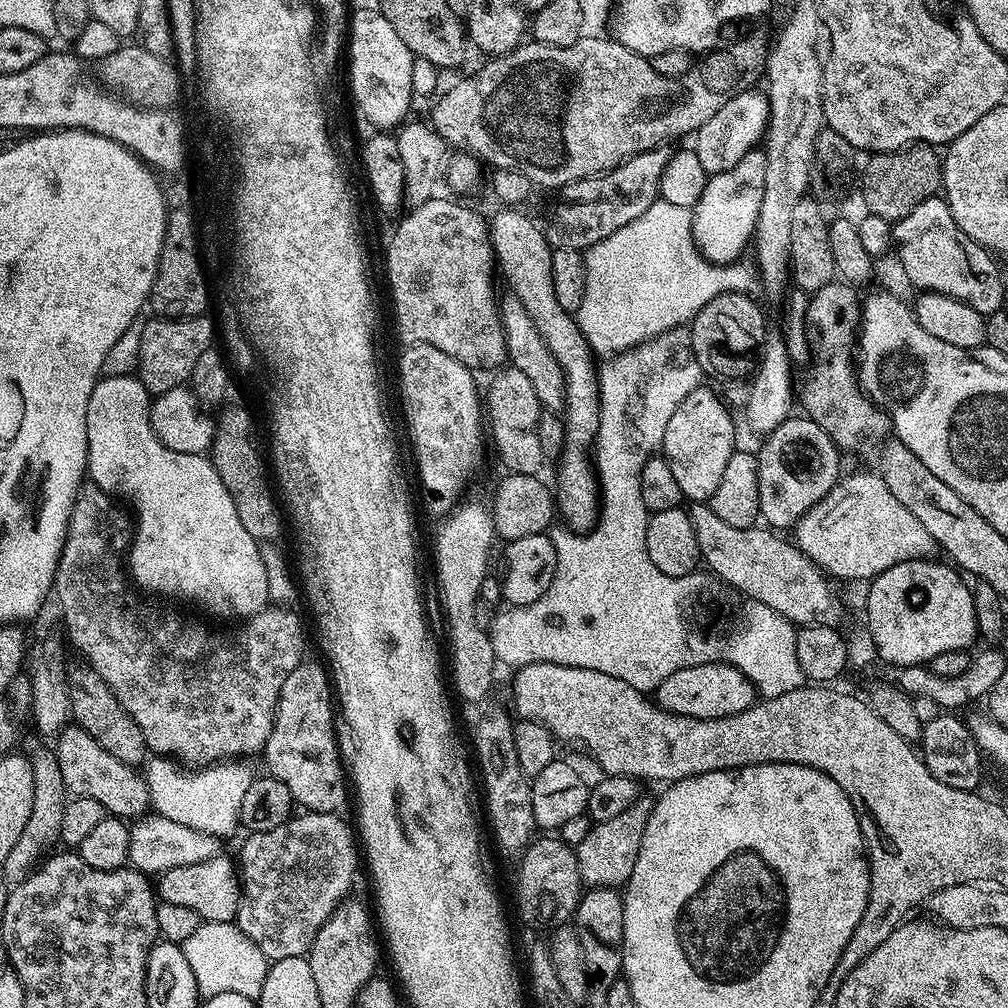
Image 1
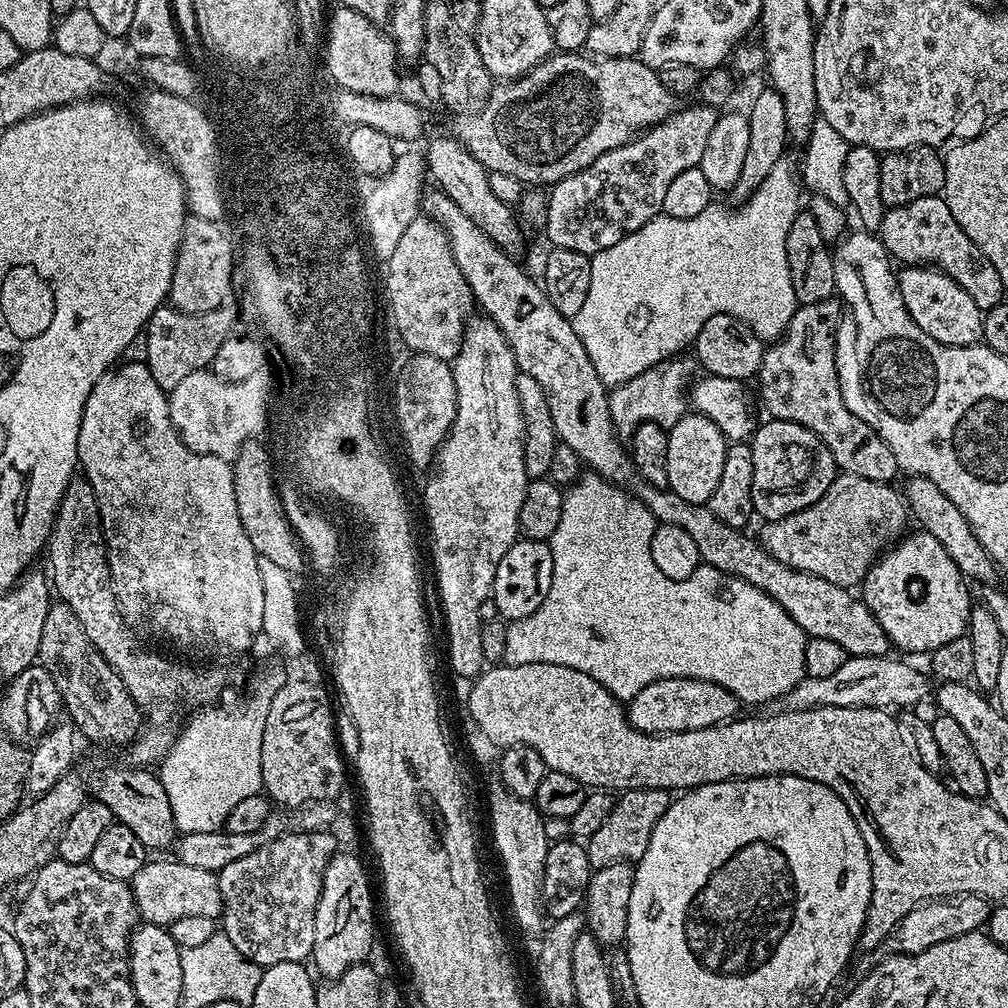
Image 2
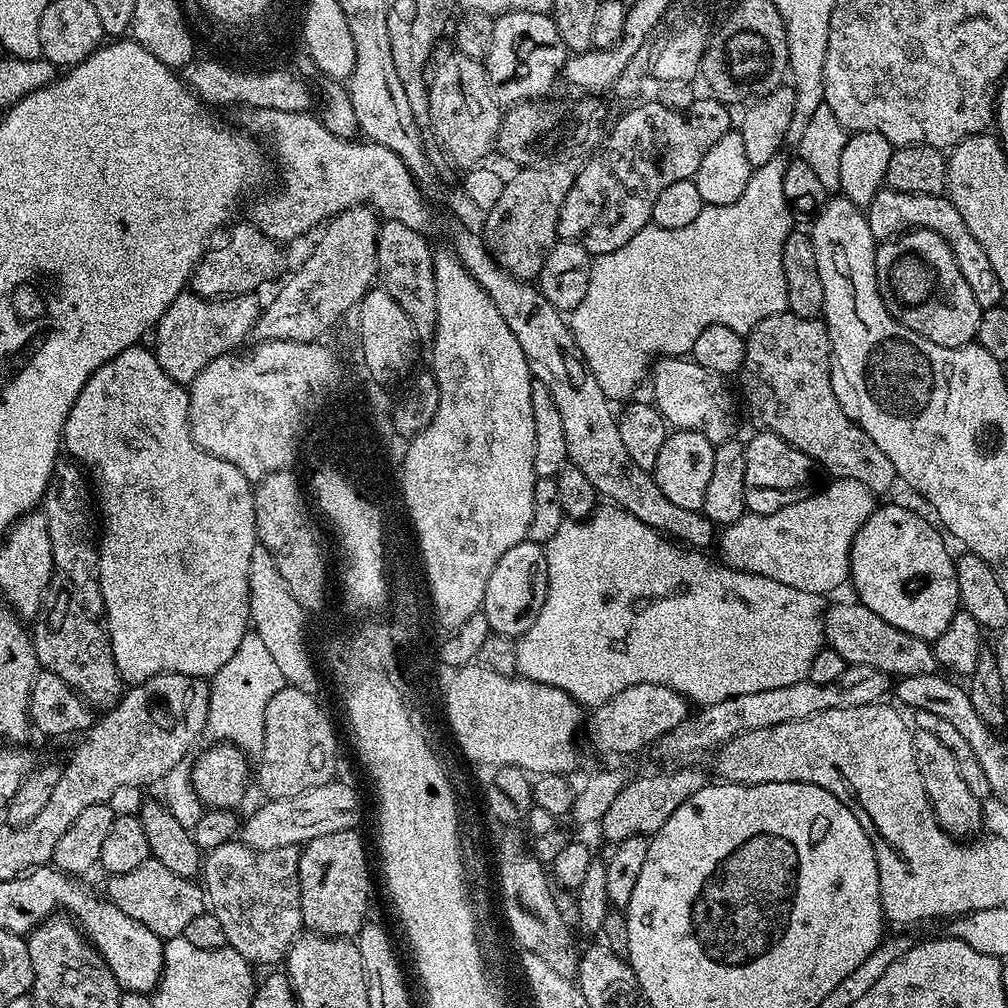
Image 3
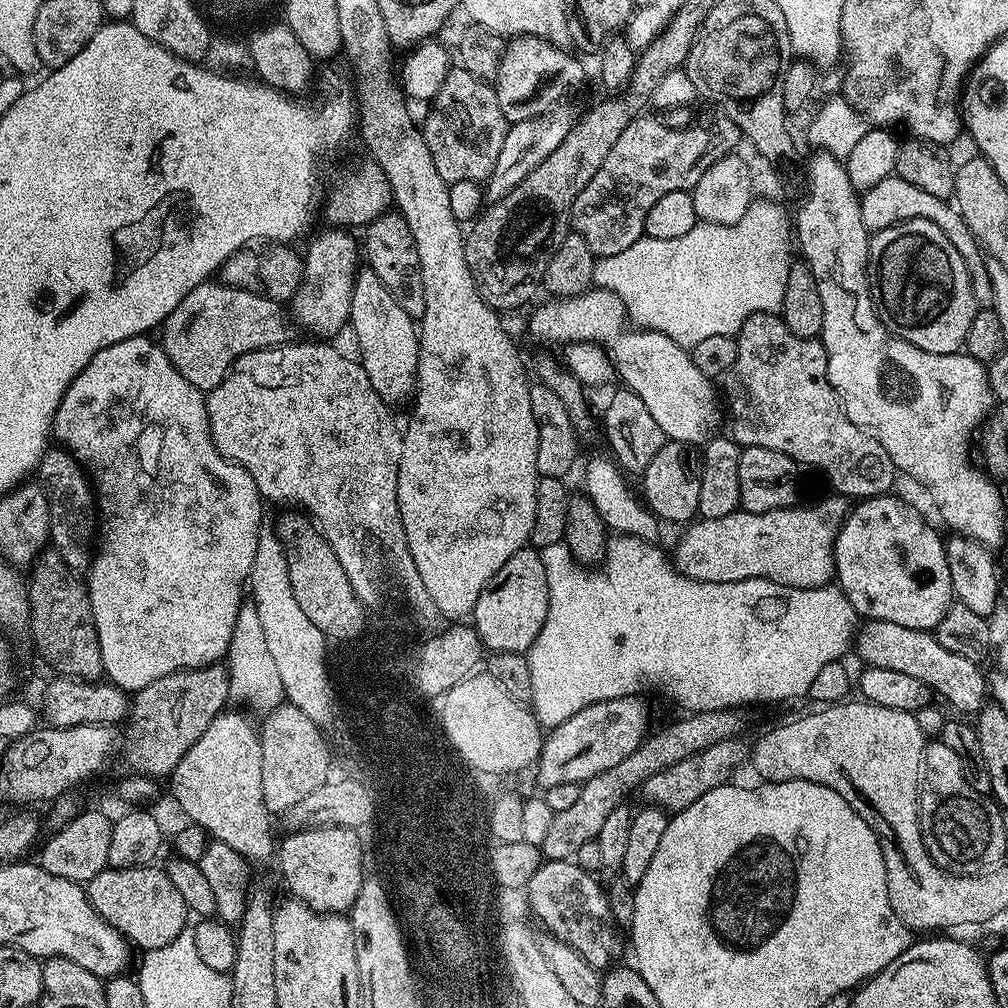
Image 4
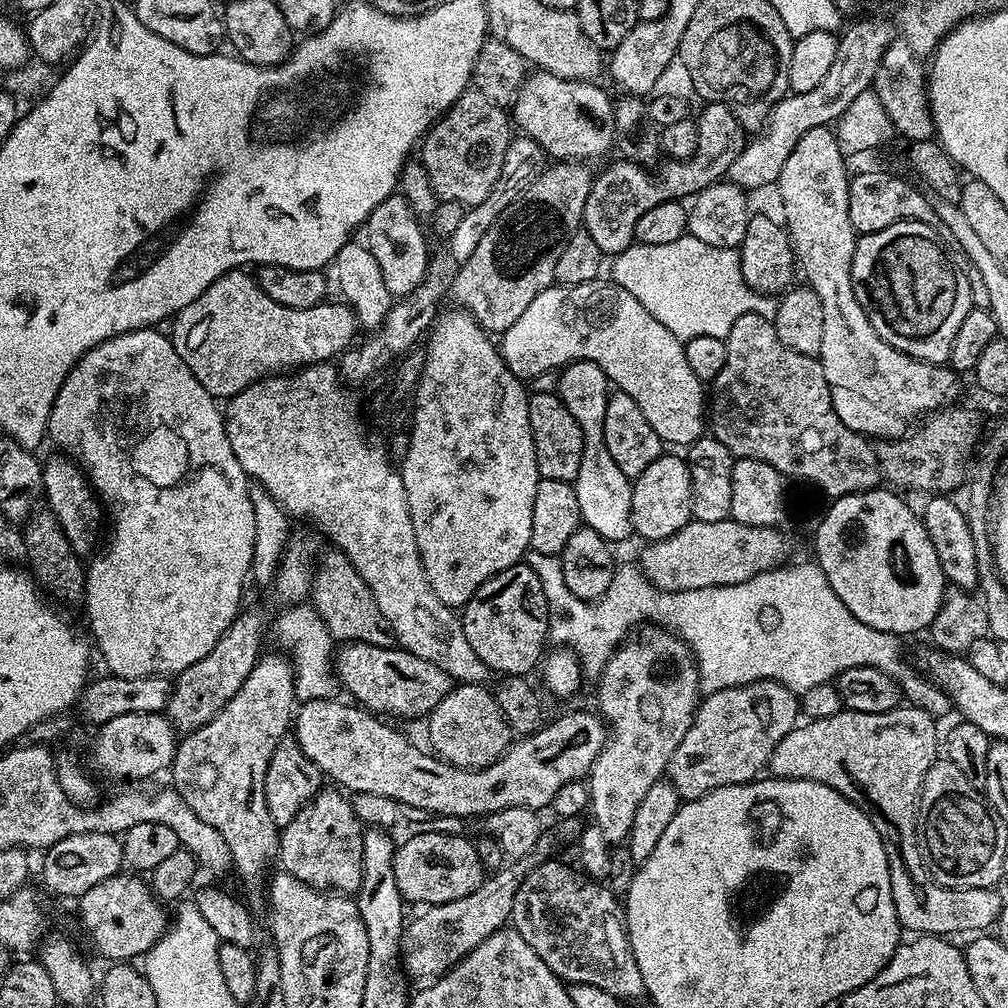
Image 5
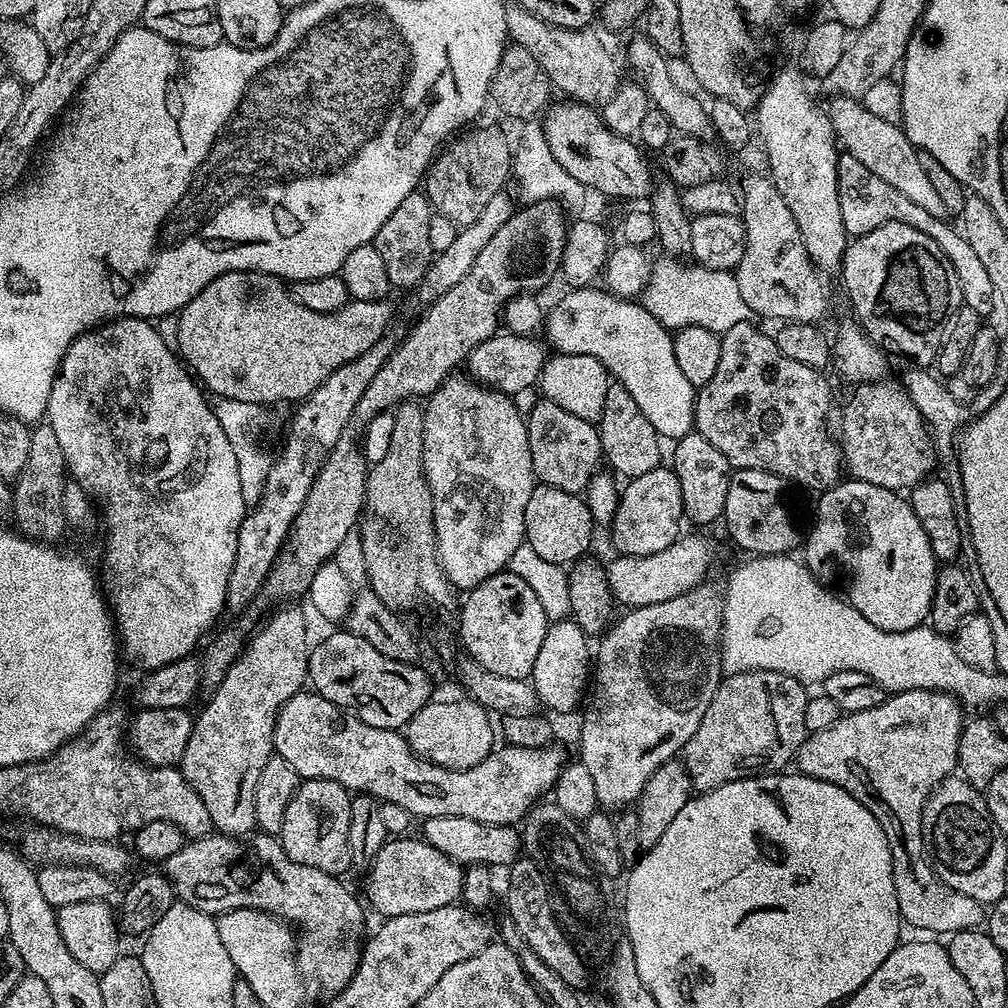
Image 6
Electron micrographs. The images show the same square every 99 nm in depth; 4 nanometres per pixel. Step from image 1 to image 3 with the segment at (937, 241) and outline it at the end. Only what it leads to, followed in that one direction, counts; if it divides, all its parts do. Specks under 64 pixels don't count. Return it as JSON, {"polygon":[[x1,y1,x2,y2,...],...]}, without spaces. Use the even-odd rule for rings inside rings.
{"polygon":[[884,186,869,202,866,215,870,222,870,234,874,234,877,242,918,228,938,234,950,246,958,262,958,270,962,270,962,278,966,278,970,290,974,290,974,298,980,303,981,309,997,307,1003,301,1000,299,1005,299,1006,293,998,282,998,274,994,274,994,266,990,266,990,258,986,258,986,250,982,250,978,238,970,234,966,222,962,222,962,214,958,214,947,195,906,194]]}

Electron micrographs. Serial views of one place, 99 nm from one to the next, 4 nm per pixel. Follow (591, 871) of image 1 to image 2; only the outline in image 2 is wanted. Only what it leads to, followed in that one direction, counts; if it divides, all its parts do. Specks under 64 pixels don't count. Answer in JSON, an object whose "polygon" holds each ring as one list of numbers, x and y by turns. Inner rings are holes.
{"polygon":[[629,788,621,791,618,799,613,803,610,814,602,822,602,826,598,826,598,830,593,836,587,837,586,847,593,869,610,866,619,860,635,862,640,859,642,854,646,854,646,846,650,846,650,834,654,834,654,826,658,822,658,818,662,818,662,814,666,814,669,803,669,793,663,788]]}

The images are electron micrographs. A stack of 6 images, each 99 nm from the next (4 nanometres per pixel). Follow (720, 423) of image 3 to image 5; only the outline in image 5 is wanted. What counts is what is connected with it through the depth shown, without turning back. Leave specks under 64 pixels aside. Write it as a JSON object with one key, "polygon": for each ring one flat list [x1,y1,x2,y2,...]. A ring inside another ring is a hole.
{"polygon":[[597,278,572,287,553,284,542,291,518,321,501,333,500,356,523,380,578,360,596,363,611,385,638,402,663,443,693,444,706,430,706,390,687,365,683,341,658,322,634,294,605,280]]}

